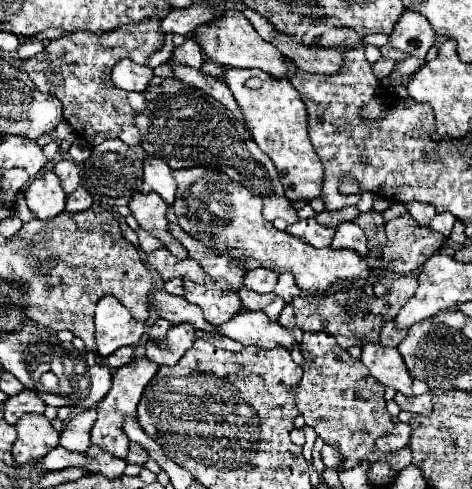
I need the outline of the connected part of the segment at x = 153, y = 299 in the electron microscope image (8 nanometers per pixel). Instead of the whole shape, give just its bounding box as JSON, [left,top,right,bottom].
[150,290,216,334]

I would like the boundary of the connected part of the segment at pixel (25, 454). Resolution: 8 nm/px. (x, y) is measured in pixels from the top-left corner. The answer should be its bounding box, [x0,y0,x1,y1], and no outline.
[12,414,60,464]

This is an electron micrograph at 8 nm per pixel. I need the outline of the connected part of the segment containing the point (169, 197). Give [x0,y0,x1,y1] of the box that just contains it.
[142,158,176,204]

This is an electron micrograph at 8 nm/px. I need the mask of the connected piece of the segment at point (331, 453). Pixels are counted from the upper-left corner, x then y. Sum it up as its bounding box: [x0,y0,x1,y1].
[321,444,342,470]

